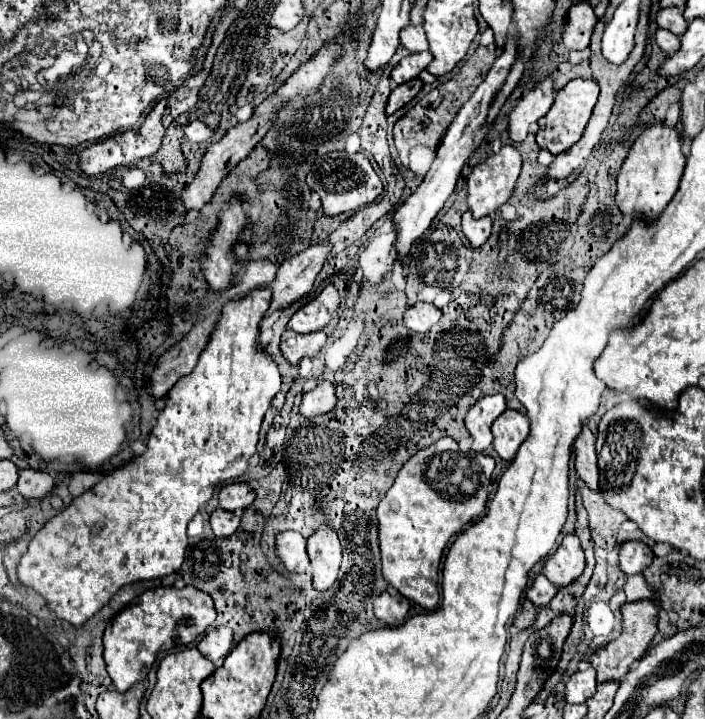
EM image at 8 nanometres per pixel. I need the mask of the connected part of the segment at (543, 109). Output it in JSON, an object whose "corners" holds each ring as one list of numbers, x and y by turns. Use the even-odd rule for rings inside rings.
{"corners":[[544,79,534,85,534,89,522,97,508,115,508,137,512,141,524,141,530,127,548,113,552,107,556,91,552,89,552,79]]}

